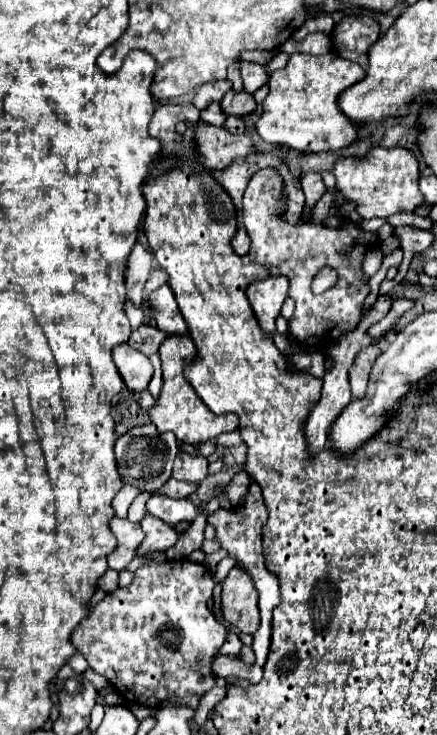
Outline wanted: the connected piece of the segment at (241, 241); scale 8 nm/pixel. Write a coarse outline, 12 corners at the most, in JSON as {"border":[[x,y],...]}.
{"border":[[237,226],[237,252],[247,256],[251,250],[249,234],[245,226]]}

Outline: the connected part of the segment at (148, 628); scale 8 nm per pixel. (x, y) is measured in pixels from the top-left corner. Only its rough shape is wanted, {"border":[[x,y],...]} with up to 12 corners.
{"border":[[143,566],[73,632],[123,698],[189,704],[227,636],[211,570]]}

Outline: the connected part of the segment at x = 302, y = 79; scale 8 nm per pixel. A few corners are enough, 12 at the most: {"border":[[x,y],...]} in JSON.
{"border":[[295,54],[269,78],[257,134],[297,152],[351,146],[337,100],[359,64]]}

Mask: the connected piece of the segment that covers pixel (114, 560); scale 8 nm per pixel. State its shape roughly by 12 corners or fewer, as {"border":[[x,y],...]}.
{"border":[[113,518],[111,530],[119,548],[107,558],[121,572],[137,556],[145,538],[139,524]]}

